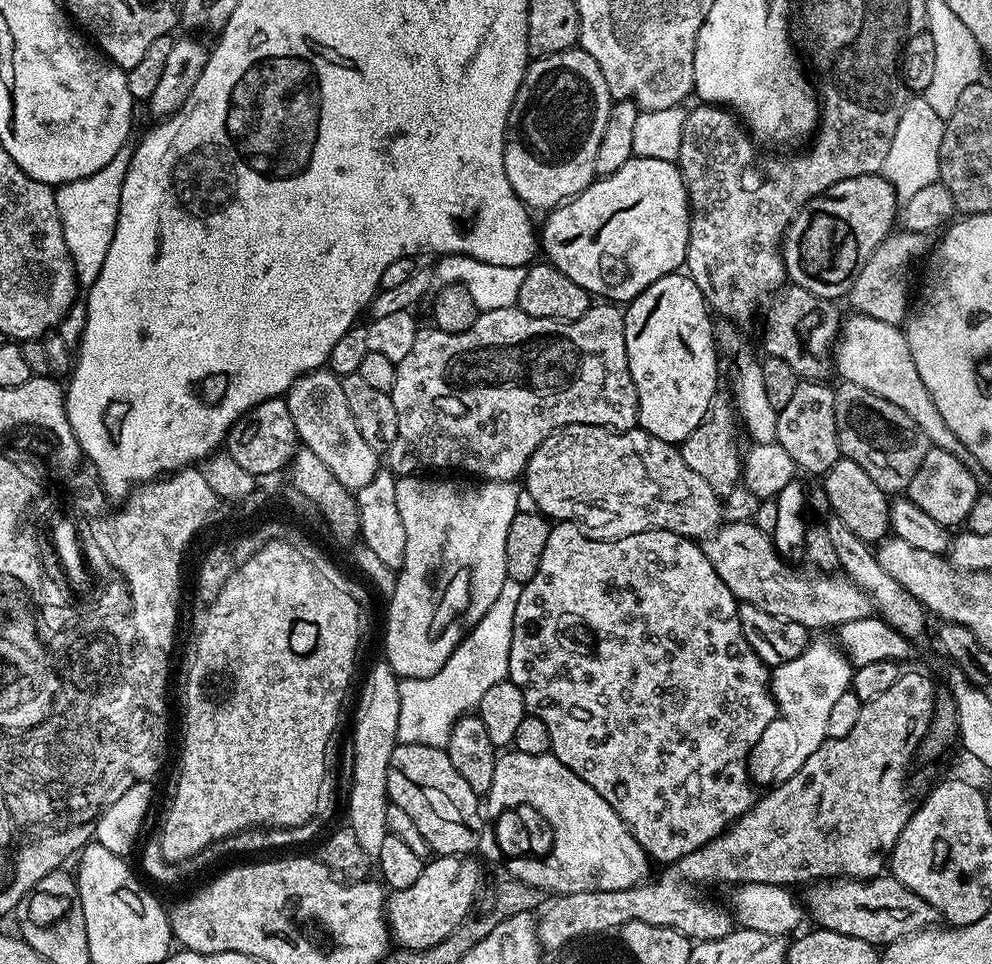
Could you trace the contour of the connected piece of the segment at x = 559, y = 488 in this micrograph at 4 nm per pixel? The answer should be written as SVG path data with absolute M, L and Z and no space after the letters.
M571 424L551 432L542 446L530 454L522 484L536 501L538 512L547 516L549 521L579 522L585 529L612 538L638 534L651 528L665 528L689 538L707 538L722 523L721 497L716 496L710 485L700 475L694 474L690 466L686 466L679 447L662 442L662 438L654 438L639 426L627 432L617 432L602 426Z

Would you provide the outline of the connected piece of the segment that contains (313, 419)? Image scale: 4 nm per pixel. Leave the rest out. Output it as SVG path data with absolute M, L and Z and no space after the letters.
M327 367L316 369L315 372L308 372L305 376L300 376L289 386L286 393L286 399L290 406L290 418L294 418L296 432L300 435L300 444L303 447L314 450L326 466L330 466L330 472L350 490L359 490L374 478L376 472L381 471L382 456L381 453L375 452L362 438L361 431L358 430L358 422L354 420L354 414L350 412L350 405L346 402L346 390L342 390L342 379L328 371Z

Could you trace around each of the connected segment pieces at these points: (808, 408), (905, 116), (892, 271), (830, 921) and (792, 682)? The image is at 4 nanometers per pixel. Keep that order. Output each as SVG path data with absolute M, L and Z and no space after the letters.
M802 382L786 406L777 414L776 443L790 454L801 473L823 474L842 459L838 442L838 422L834 422L834 391L824 382Z
M913 95L898 118L898 130L894 130L894 142L886 154L882 174L894 186L901 201L914 198L922 186L937 183L940 178L940 147L944 133L944 119L934 112L923 95Z
M896 230L889 233L882 243L875 248L874 254L852 280L847 299L852 310L859 315L876 318L898 326L906 319L910 310L909 279L904 275L904 256L908 256L908 244L912 244L912 232Z
M881 874L873 880L817 880L803 892L802 904L810 920L812 916L813 925L877 946L887 946L915 932L931 929L938 920L937 910L930 902L918 898L914 890L902 886L891 874Z
M832 638L809 639L806 650L802 650L798 658L790 658L790 662L782 662L771 669L770 691L776 699L779 719L782 724L784 720L785 726L792 731L793 744L772 744L773 733L766 731L762 734L748 761L751 779L757 785L775 786L788 780L804 765L806 758L810 758L810 754L814 754L814 750L824 744L828 739L826 722L841 694L851 689L853 671L851 661Z

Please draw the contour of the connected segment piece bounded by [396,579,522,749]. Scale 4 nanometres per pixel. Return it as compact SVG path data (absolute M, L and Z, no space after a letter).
M509 579L502 582L502 591L498 593L498 598L494 598L490 610L486 610L486 614L482 614L480 621L460 639L460 645L454 650L454 654L446 658L444 665L436 669L433 676L400 680L398 734L396 735L399 743L447 749L452 727L479 705L482 694L486 694L490 686L508 679L510 642L514 634L514 610L518 610L518 598L522 598L522 585L517 580Z

